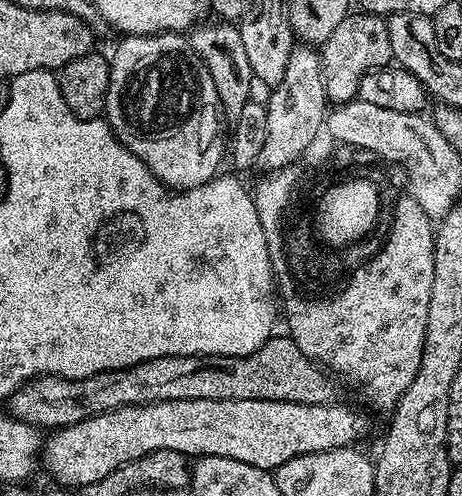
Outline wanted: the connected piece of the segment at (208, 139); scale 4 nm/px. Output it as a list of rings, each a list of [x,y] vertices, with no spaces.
[[[164,33],[161,35],[128,35],[120,38],[119,48],[115,52],[110,52],[109,62],[109,89],[107,90],[107,106],[105,108],[105,118],[107,124],[113,129],[113,133],[122,141],[131,152],[143,162],[147,168],[154,173],[166,187],[176,191],[188,191],[194,187],[200,187],[211,182],[220,174],[219,166],[225,163],[225,129],[223,133],[223,123],[225,116],[221,97],[217,97],[217,89],[213,85],[213,77],[209,69],[205,69],[205,61],[197,57],[197,53],[191,47],[191,40],[183,33]]]

